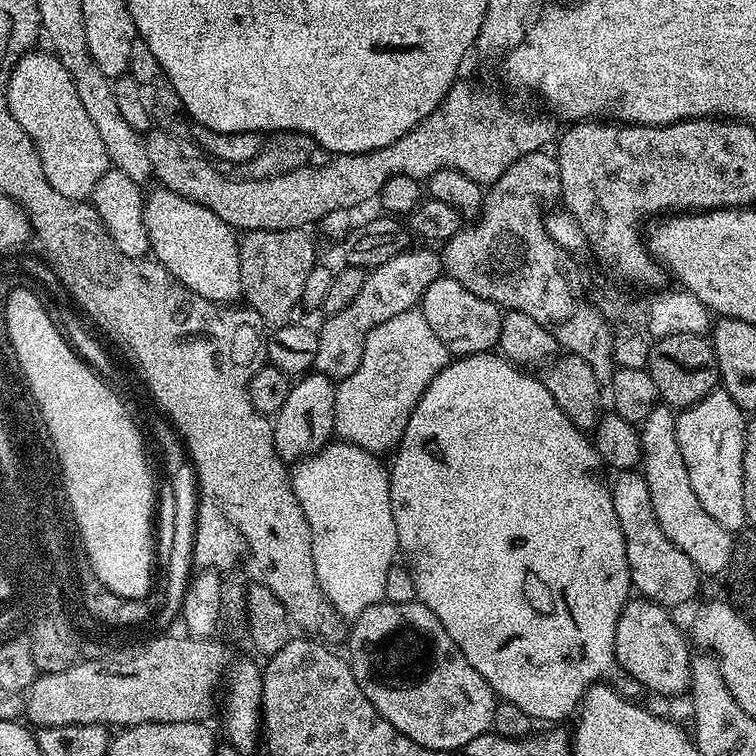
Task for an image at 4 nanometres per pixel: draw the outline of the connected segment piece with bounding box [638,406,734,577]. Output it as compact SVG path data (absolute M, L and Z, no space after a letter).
M658 406L639 425L642 451L642 475L646 486L650 486L650 502L654 506L654 518L662 526L662 534L694 562L694 566L705 577L727 573L734 555L734 536L727 532L698 502L698 494L690 486L690 474L686 474L686 462L682 462L682 450L678 450L676 433L677 413L667 406Z

